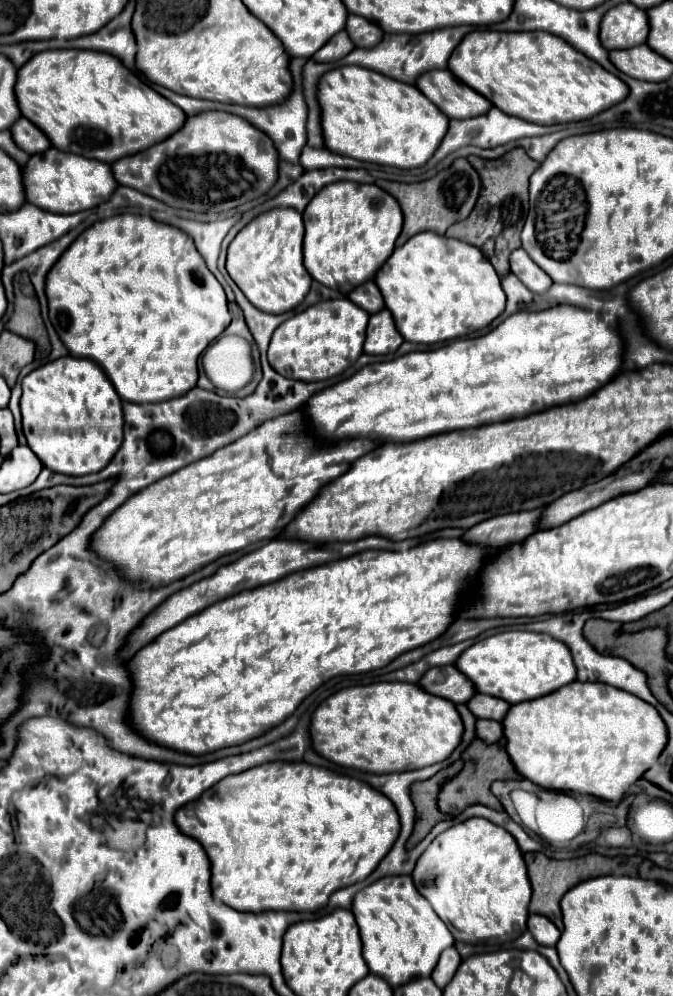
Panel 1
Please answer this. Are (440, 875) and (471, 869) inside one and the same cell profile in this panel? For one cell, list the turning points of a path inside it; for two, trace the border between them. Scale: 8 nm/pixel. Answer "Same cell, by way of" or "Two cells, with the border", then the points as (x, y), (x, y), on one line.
Same cell, by way of (455, 874)

